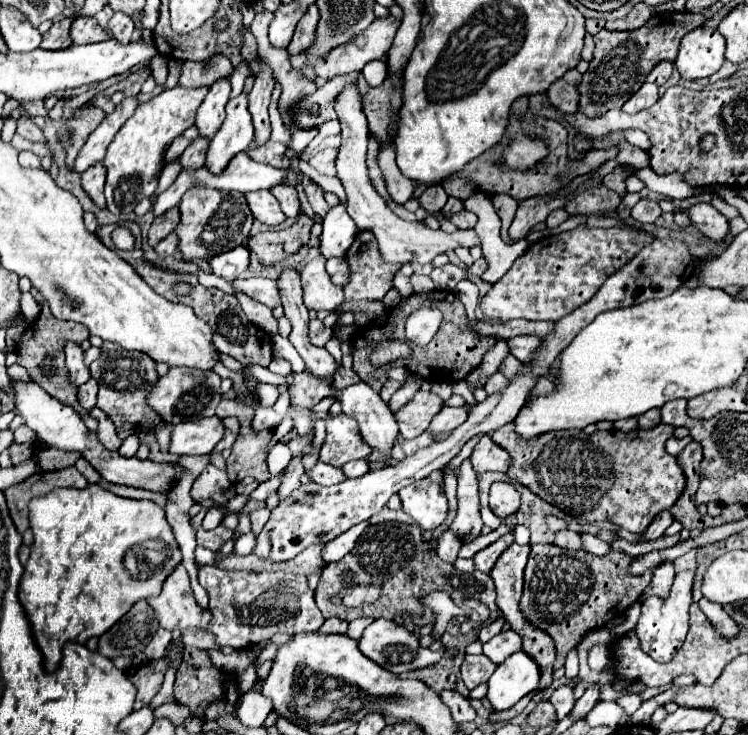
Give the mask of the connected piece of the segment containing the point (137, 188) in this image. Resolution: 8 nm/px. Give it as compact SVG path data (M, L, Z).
M179 85L167 89L155 99L141 103L135 109L133 117L125 121L123 129L117 131L103 159L103 165L107 169L105 199L111 213L127 215L143 197L151 197L155 193L167 147L175 137L181 137L183 131L195 123L195 113L203 103L207 91L209 89L181 89Z

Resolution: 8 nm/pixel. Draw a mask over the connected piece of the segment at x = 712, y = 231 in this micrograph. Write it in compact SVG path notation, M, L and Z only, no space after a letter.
M697 203L693 207L689 207L689 217L693 221L693 225L707 235L713 241L723 241L729 233L729 221L711 205L707 203Z

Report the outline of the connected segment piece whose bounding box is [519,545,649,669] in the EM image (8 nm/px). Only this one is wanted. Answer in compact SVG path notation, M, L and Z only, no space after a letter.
M531 545L519 609L533 627L545 631L555 641L555 669L565 665L567 653L577 647L587 631L601 629L611 619L623 617L623 613L641 597L649 579L639 575L633 577L629 573L631 561L633 557L621 551L597 557L587 551L571 551L557 545Z

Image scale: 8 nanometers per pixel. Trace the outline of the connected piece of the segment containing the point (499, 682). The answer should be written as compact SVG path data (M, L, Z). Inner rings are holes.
M523 651L513 653L513 657L507 657L505 663L499 665L487 681L487 699L491 703L491 709L511 709L523 695L535 691L539 675L541 673L537 671L535 661Z

